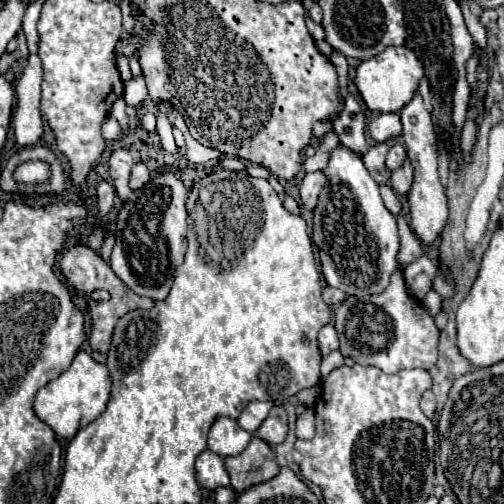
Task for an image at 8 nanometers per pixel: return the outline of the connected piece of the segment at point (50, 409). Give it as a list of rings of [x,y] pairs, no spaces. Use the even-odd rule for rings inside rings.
[[[81,350],[65,372],[61,372],[55,380],[51,380],[45,388],[39,390],[35,398],[35,412],[43,422],[47,422],[55,430],[59,438],[71,440],[77,434],[77,430],[93,422],[105,410],[109,402],[109,390],[111,378],[107,366],[95,362],[89,352]]]

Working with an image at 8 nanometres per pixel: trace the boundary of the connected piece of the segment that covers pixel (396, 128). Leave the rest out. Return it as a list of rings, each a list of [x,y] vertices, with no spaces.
[[[385,112],[369,122],[369,132],[375,142],[387,142],[401,136],[401,116],[399,112]]]

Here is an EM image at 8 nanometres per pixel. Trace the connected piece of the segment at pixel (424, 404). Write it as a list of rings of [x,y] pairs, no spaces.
[[[431,390],[423,392],[423,396],[421,396],[421,410],[423,410],[423,414],[427,418],[433,420],[433,416],[435,416],[435,394]]]

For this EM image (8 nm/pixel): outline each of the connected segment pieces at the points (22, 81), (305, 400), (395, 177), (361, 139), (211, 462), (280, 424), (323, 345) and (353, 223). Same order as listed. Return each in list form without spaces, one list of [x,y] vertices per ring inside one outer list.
[[[31,52],[23,74],[17,78],[17,110],[13,118],[15,144],[35,146],[43,134],[43,116],[39,108],[43,69],[38,54]]]
[[[311,386],[311,388],[299,390],[295,396],[297,396],[297,400],[299,400],[301,404],[305,404],[307,408],[313,408],[315,402],[317,402],[317,398],[321,396],[321,386]]]
[[[405,158],[403,166],[393,170],[391,174],[391,188],[399,194],[399,196],[405,196],[409,192],[409,186],[413,182],[413,166],[409,162],[409,158]]]
[[[347,94],[345,96],[345,110],[333,122],[333,130],[339,136],[341,144],[363,154],[367,150],[365,124],[367,124],[367,116],[365,116],[361,104],[357,102],[357,98],[353,94]]]
[[[203,450],[197,456],[195,478],[207,490],[215,490],[219,486],[229,486],[229,474],[225,470],[223,458],[213,454],[211,450]]]
[[[273,406],[269,416],[265,418],[265,422],[253,432],[253,436],[265,440],[267,444],[275,446],[281,444],[287,436],[287,414],[281,406]]]
[[[325,324],[321,330],[319,330],[319,350],[321,350],[321,356],[327,356],[329,352],[333,350],[339,350],[339,338],[337,338],[337,332],[333,328],[333,324]]]
[[[337,146],[331,152],[327,168],[322,171],[329,176],[329,182],[327,182],[327,188],[321,192],[319,202],[313,210],[313,242],[319,248],[323,276],[329,286],[345,290],[345,294],[349,296],[381,294],[389,286],[391,276],[399,270],[397,252],[401,244],[399,244],[399,232],[397,232],[397,218],[385,208],[379,194],[379,186],[369,176],[367,168],[363,166],[363,160],[355,156],[351,150]]]

